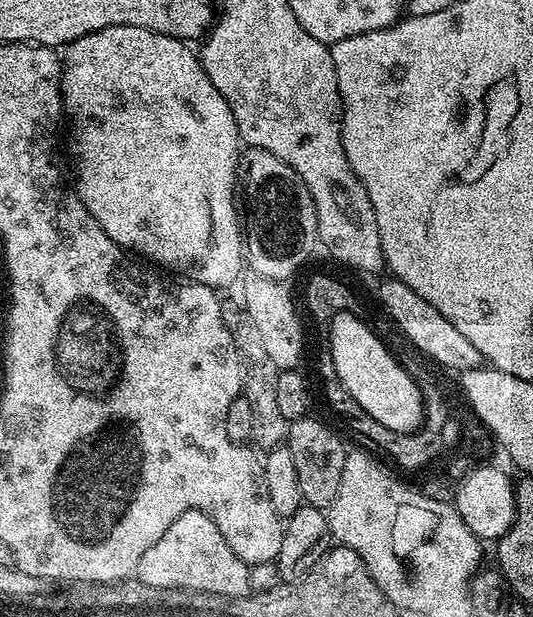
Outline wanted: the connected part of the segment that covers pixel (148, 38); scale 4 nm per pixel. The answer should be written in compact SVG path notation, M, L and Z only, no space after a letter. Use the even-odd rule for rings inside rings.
M128 24L100 28L98 32L91 32L87 36L71 41L66 45L65 55L61 60L63 111L66 119L68 121L71 119L71 124L75 127L75 152L79 155L80 193L78 192L78 195L83 205L91 212L91 217L103 227L105 234L109 234L109 238L113 238L113 242L120 248L148 256L152 260L150 261L152 265L160 264L160 266L155 265L160 269L172 268L173 271L180 272L183 275L180 277L188 281L222 290L229 287L235 279L238 281L239 271L245 268L245 240L241 235L241 216L240 213L239 216L235 213L241 141L230 106L217 90L217 86L213 86L209 74L203 69L202 59L196 53L194 56L187 48L190 47L184 41L174 40L171 36L160 32L150 32L148 28L138 28Z

